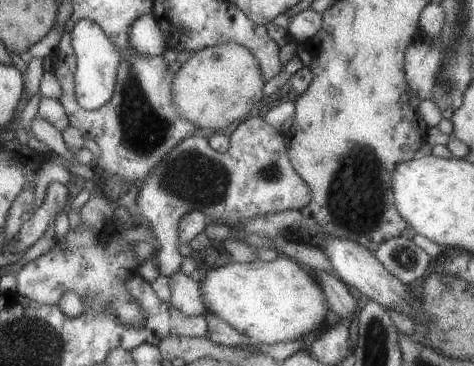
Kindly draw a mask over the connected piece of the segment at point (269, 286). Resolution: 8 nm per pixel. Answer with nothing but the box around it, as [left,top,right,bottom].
[199,254,330,344]

